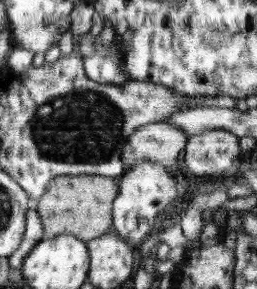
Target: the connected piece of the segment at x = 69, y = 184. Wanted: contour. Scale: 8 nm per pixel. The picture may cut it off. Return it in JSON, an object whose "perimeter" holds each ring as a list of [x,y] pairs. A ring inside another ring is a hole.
{"perimeter":[[[60,175],[53,179],[45,194],[38,200],[38,213],[43,224],[43,238],[49,239],[62,234],[79,237],[90,242],[108,234],[113,226],[113,203],[119,191],[116,178],[102,175]]]}

